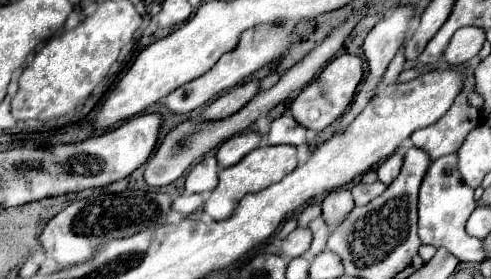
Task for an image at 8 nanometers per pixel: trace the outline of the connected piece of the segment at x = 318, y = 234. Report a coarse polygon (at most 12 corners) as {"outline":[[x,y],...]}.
{"outline":[[323,216],[309,224],[313,244],[305,254],[307,260],[325,250],[329,236]]}

